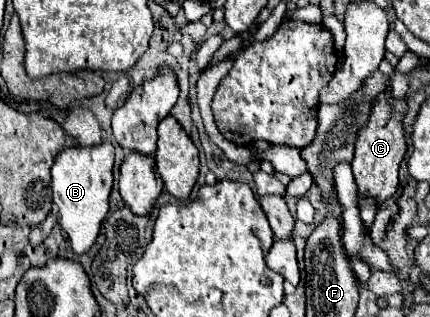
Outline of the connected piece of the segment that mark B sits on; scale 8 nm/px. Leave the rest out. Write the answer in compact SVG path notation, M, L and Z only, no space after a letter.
M109 142L91 148L67 148L55 158L51 168L53 202L59 210L59 224L67 232L75 254L85 254L101 232L101 222L109 210L109 194L113 188L113 164L115 150Z

